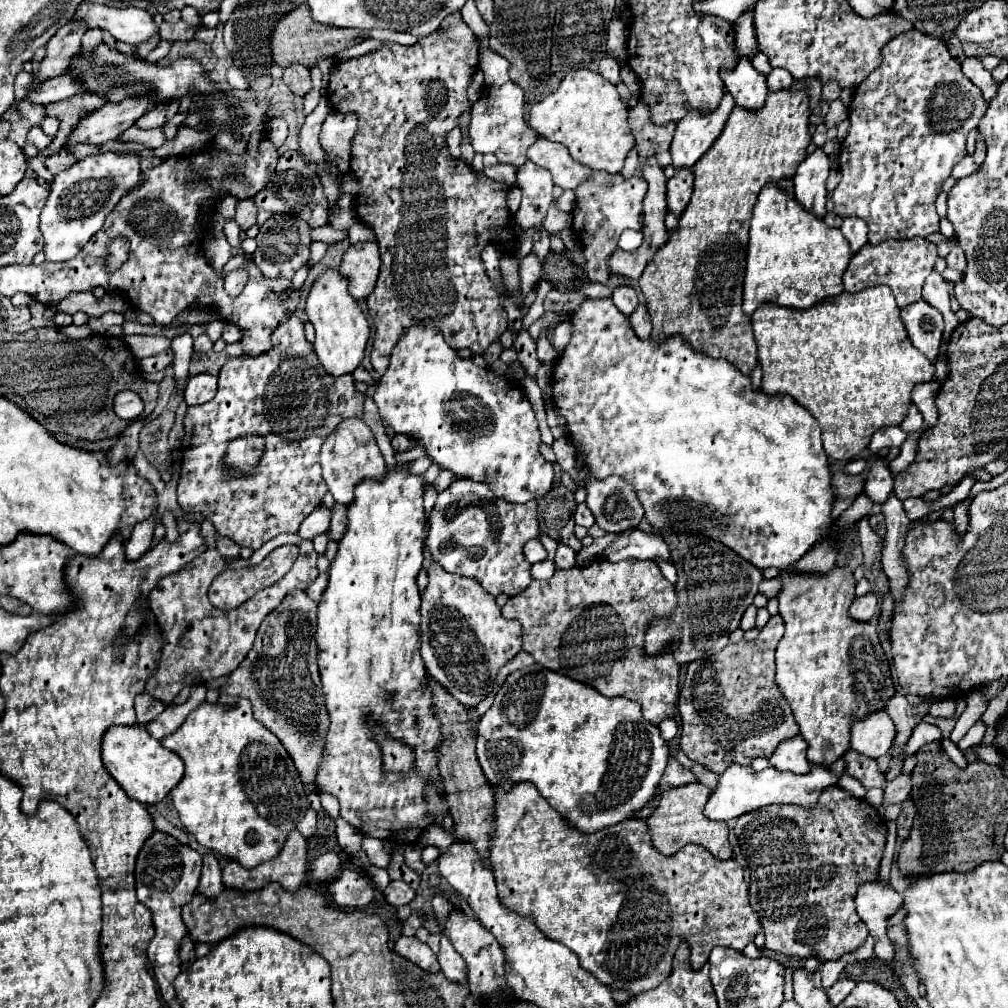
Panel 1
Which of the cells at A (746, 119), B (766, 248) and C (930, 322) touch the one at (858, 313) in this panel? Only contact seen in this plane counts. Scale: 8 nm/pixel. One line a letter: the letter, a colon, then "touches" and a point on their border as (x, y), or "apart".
A: touches (755, 340)
B: touches (795, 309)
C: touches (911, 341)

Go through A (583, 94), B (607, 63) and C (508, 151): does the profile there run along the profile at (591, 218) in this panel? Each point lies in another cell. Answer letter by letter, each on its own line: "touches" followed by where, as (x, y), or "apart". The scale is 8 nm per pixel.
A: touches (607, 171)
B: apart
C: apart

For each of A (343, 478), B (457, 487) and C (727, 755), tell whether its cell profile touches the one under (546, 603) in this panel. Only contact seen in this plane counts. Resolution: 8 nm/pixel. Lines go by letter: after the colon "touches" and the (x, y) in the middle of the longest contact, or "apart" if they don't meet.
A: apart
B: touches (522, 590)
C: touches (677, 702)

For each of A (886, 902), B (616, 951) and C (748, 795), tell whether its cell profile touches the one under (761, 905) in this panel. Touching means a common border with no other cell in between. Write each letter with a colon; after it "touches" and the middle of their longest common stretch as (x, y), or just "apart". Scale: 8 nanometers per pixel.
A: touches (856, 908)
B: touches (753, 909)
C: touches (789, 804)

